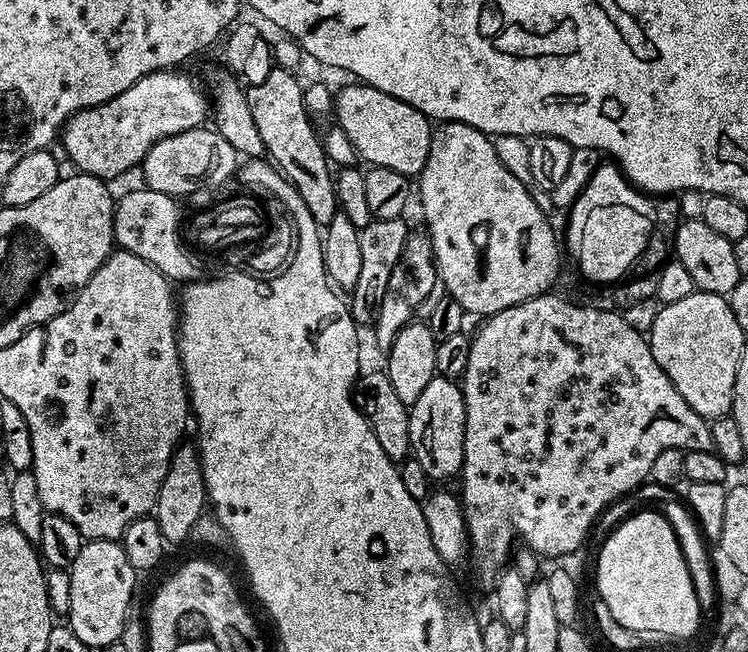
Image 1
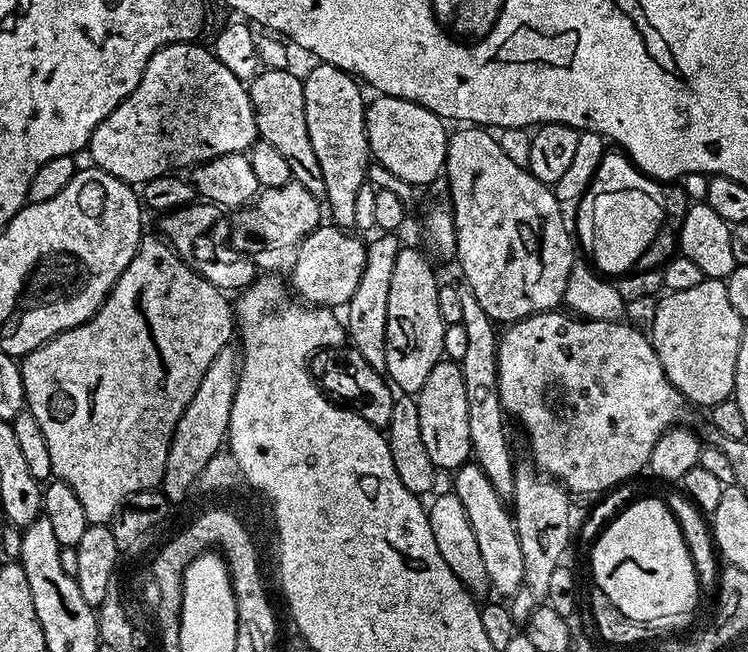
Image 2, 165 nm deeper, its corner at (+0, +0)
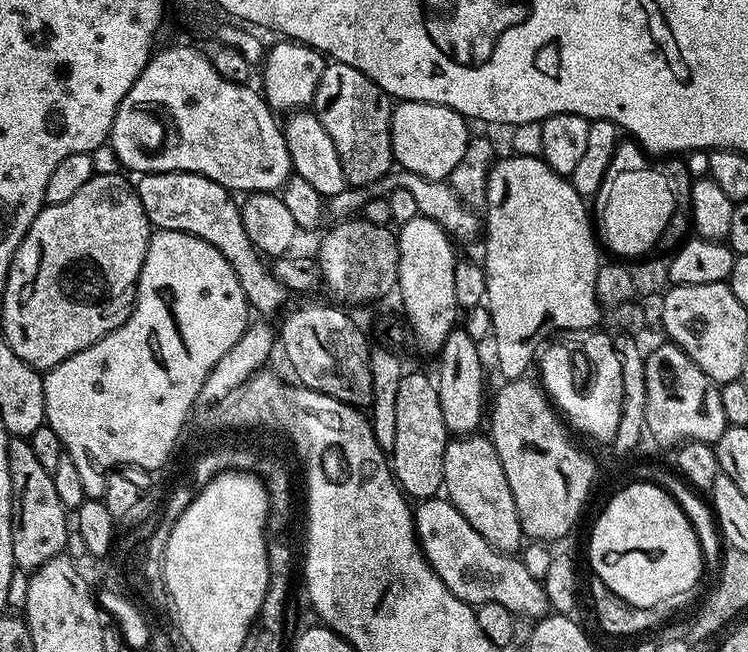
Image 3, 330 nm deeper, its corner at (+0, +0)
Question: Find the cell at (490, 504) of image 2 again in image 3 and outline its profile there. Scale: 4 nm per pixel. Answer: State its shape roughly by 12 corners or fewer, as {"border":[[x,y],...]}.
{"border":[[487,435],[446,446],[443,491],[499,552],[521,551],[506,470]]}

